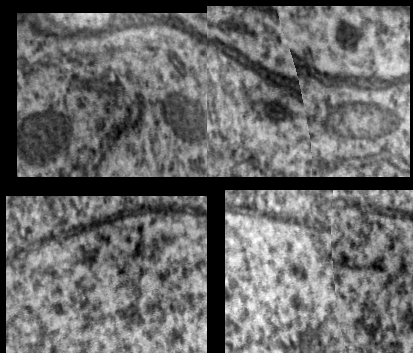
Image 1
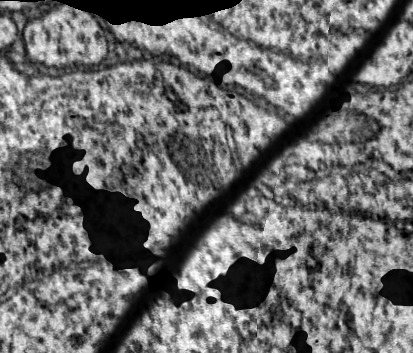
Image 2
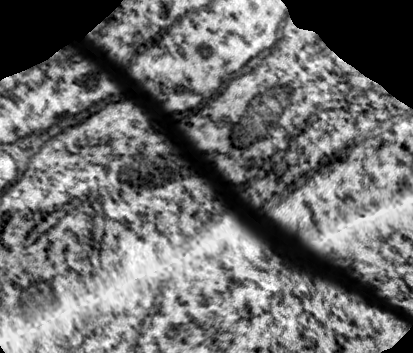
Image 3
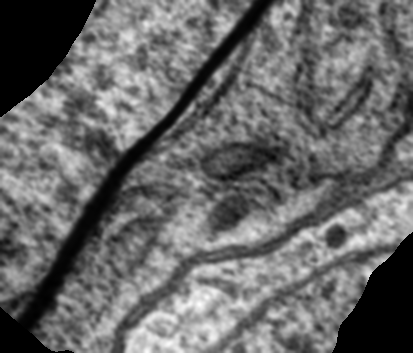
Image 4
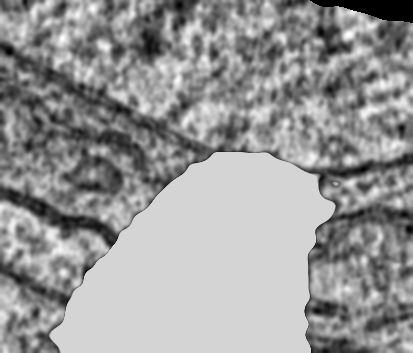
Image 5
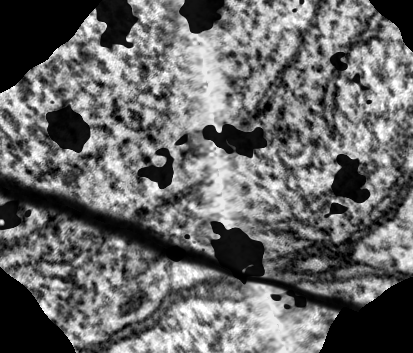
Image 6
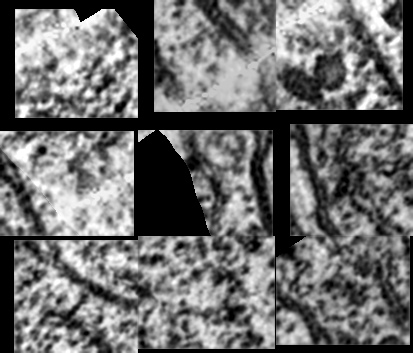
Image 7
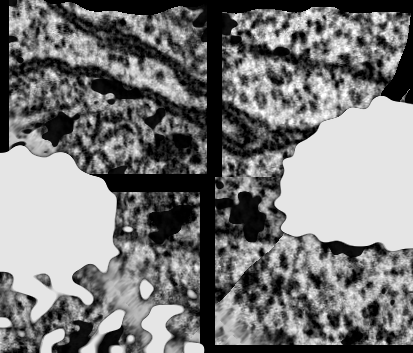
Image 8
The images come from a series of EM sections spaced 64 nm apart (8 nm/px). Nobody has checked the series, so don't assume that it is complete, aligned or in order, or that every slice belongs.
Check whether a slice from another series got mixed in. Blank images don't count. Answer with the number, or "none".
none

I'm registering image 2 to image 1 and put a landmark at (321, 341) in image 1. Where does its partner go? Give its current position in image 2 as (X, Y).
(293, 321)

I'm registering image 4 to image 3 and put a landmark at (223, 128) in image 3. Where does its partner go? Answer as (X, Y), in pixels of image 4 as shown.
(162, 239)

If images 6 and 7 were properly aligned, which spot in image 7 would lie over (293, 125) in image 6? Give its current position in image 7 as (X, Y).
(22, 285)

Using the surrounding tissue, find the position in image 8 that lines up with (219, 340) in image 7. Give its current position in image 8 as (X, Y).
(10, 307)

